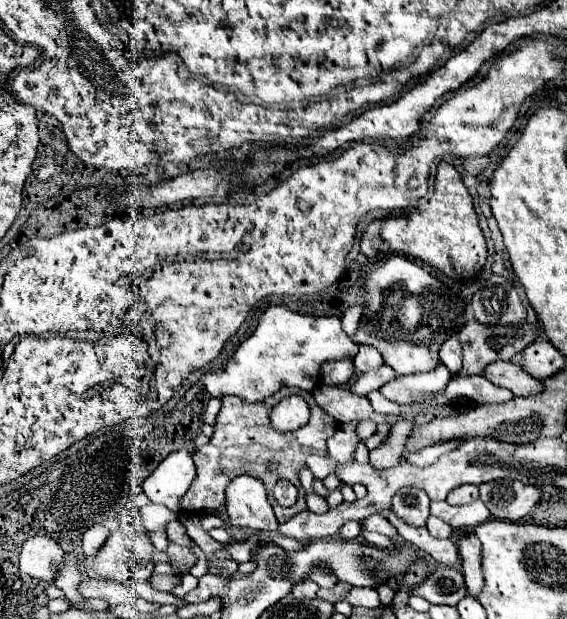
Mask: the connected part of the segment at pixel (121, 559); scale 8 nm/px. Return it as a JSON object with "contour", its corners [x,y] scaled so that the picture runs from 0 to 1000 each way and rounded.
{"contour":[[[222,835],[212,848],[212,855],[205,861],[198,861],[190,868],[190,874],[183,877],[183,884],[176,887],[176,893],[162,903],[162,922],[176,932],[187,935],[201,935],[212,942],[226,942],[226,939],[257,939],[265,935],[275,910],[268,903],[268,897],[275,893],[265,868],[257,864],[247,838],[236,835],[236,842],[229,835]]]}

